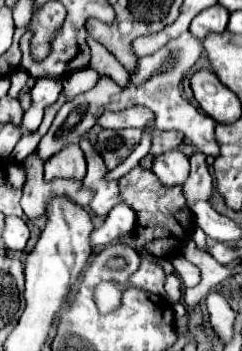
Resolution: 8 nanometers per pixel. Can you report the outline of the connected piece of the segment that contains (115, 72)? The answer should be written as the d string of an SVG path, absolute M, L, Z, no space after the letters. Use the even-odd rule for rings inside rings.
M88 37L88 45L92 49L92 61L90 67L96 69L100 75L108 73L110 79L114 79L116 83L120 83L122 87L128 87L128 71L124 71L124 67L120 67L118 59L98 41L94 41L92 37Z

